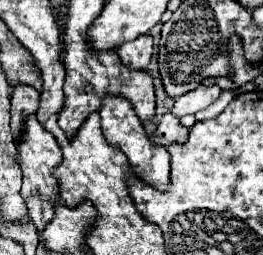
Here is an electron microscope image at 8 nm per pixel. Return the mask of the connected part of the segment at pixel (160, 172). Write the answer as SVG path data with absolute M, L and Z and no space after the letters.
M106 96L102 100L100 116L102 116L102 132L104 132L106 140L110 144L118 146L128 156L132 172L136 176L140 176L144 182L148 182L150 186L154 186L158 190L168 190L168 184L170 184L170 156L168 156L166 148L154 144L148 138L148 134L146 134L142 122L138 120L130 100L126 100L122 96Z

